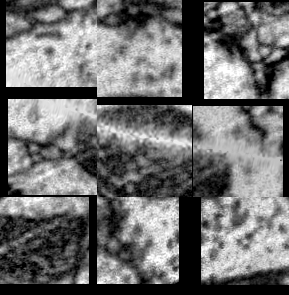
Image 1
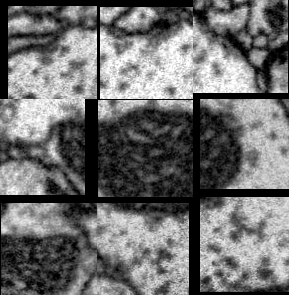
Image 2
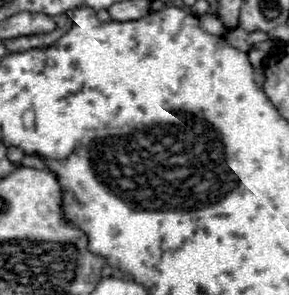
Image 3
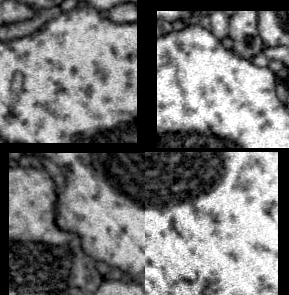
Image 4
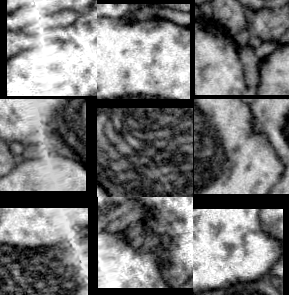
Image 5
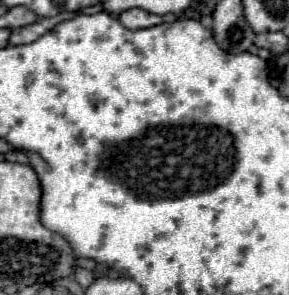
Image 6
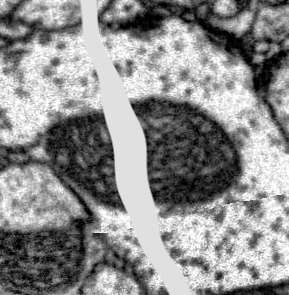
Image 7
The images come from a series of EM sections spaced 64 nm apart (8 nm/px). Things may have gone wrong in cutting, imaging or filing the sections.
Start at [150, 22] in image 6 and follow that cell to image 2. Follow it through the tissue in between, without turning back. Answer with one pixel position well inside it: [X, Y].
[142, 17]

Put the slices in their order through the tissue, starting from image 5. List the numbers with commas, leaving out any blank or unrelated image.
5, 1, 7, 2, 3, 4, 6

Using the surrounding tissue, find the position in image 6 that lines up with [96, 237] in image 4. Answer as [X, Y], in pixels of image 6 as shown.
[87, 232]

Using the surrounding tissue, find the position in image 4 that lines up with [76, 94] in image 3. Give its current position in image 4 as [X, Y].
[60, 83]

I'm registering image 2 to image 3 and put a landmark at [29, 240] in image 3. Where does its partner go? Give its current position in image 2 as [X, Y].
[21, 240]

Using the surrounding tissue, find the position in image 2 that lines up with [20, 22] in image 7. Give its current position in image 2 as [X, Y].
[56, 21]

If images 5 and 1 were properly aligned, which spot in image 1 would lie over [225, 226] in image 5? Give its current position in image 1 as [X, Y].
[246, 212]

